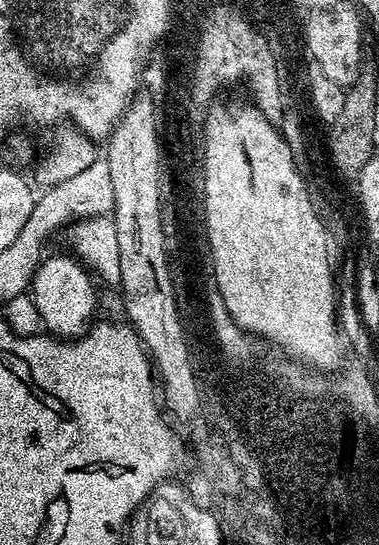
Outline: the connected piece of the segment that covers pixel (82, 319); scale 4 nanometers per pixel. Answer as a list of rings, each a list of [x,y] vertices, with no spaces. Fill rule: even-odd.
[[[47,255],[35,270],[32,283],[32,299],[43,325],[59,338],[77,338],[90,327],[98,308],[98,296],[94,293],[95,277],[73,255]]]

